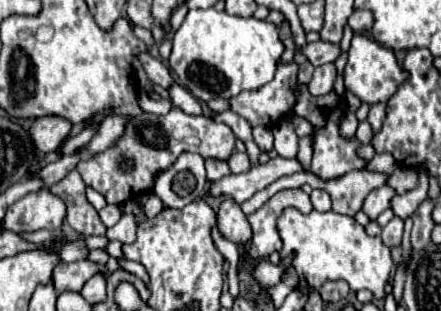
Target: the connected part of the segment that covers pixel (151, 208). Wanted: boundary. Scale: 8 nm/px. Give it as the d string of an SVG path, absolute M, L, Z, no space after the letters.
M150 195L150 199L144 205L144 213L146 213L148 219L152 219L152 217L156 217L162 211L162 207L164 207L164 203L156 195Z

